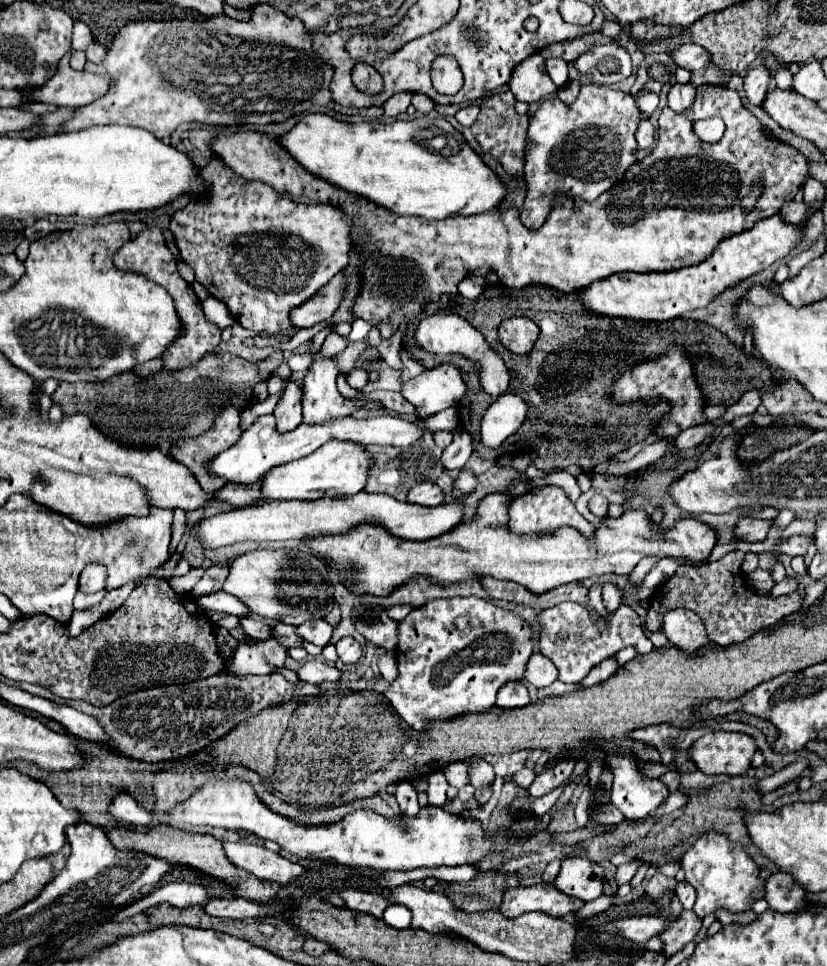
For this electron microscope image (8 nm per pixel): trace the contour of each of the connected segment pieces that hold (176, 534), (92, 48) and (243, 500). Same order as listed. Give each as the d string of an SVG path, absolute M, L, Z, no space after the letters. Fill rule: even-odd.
M181 509L174 510L173 522L172 522L172 533L169 546L169 558L171 558L176 552L179 543L185 533L186 526L186 512Z
M91 42L91 44L87 46L85 54L87 54L87 60L91 60L91 62L101 62L103 56L105 56L105 48L99 46L97 42Z
M227 484L221 492L219 492L221 500L223 502L229 502L233 504L235 508L237 506L249 506L253 502L261 502L261 496L259 496L259 486L257 484L247 484L247 486L241 486L241 484Z

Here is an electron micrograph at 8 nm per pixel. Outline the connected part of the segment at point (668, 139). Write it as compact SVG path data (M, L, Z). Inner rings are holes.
M703 84L703 86L697 88L695 104L693 104L693 108L691 108L687 114L677 114L677 112L673 112L671 108L665 108L665 110L661 112L661 116L659 116L659 138L657 138L655 148L645 156L643 162L635 162L635 164L627 170L627 174L625 174L611 190L603 192L603 194L601 194L597 200L593 200L593 202L585 202L573 198L561 198L561 200L557 202L555 210L549 214L549 218L547 218L545 224L543 224L539 230L529 230L529 228L525 228L521 220L519 220L519 212L517 212L517 210L511 210L511 208L509 208L509 210L493 208L493 210L483 212L483 214L475 214L475 216L453 216L453 218L439 220L439 222L425 222L425 220L415 218L415 216L413 216L413 218L397 216L397 214L393 214L393 212L389 212L389 210L385 210L385 208L381 208L381 206L377 206L377 204L373 204L373 202L367 202L365 198L359 198L359 196L353 196L353 194L349 194L349 192L343 192L343 190L331 186L329 182L325 182L325 180L321 180L321 178L309 174L309 172L307 172L305 168L301 168L301 166L299 166L299 164L297 164L297 162L295 162L295 160L293 160L293 158L277 144L277 142L271 142L267 136L261 136L259 132L237 132L237 134L229 134L229 136L219 136L219 138L211 144L211 148L213 148L215 154L219 154L219 156L225 160L225 164L227 164L235 174L239 174L239 176L245 178L245 180L269 184L273 190L277 190L277 192L281 192L281 194L291 194L291 198L293 198L295 202L301 202L301 204L311 204L311 202L327 204L327 202L329 202L331 206L335 206L335 208L347 212L347 216L353 218L353 220L351 220L351 242L353 242L353 252L359 256L361 292L359 292L359 296L357 296L355 302L353 302L351 314L353 314L353 318L363 318L363 320L371 322L375 328L377 328L383 320L389 320L391 326L393 326L393 332L399 330L401 320L407 320L407 324L413 324L413 322L419 318L419 314L425 312L427 304L439 302L443 294L451 294L451 296L453 296L457 284L459 284L463 278L467 278L473 270L481 268L483 264L489 266L491 270L495 270L495 272L499 274L501 282L503 282L505 286L509 286L509 288L525 288L525 286L531 286L531 284L541 284L541 286L555 288L555 290L561 290L561 292L575 292L575 290L581 290L581 288L589 286L589 284L595 282L595 280L607 278L607 276L617 274L617 272L627 272L627 270L631 270L631 272L665 272L665 270L675 270L675 268L683 268L683 266L691 266L691 264L703 262L703 260L715 250L715 246L717 246L717 242L719 242L721 238L727 238L727 236L731 236L731 234L739 234L739 232L743 232L743 230L749 230L757 220L767 218L767 216L773 216L783 204L791 202L791 200L795 198L795 194L799 192L799 188L803 186L805 178L807 178L807 160L805 160L805 156L803 156L797 148L785 144L785 142L781 142L781 140L771 138L771 136L765 132L765 126L761 124L761 120L759 120L751 110L745 108L743 98L739 96L737 90L721 88L721 86L713 86L713 84ZM709 116L719 116L719 118L723 118L723 122L725 122L725 134L723 134L723 138L721 138L719 142L715 142L715 144L705 144L705 142L701 142L699 138L695 138L695 134L693 134L693 130L691 130L691 126L693 126L695 120L709 118ZM757 178L763 182L763 192L761 192L761 196L759 196L759 208L753 208L753 210L749 210L749 212L747 212L747 210L741 210L741 202L743 202L743 198L745 198L747 194L751 194L753 182L755 182Z

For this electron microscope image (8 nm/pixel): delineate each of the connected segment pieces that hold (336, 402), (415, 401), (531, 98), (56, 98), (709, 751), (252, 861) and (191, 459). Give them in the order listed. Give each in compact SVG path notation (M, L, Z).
M315 360L315 364L307 370L303 380L303 422L319 424L331 422L352 414L355 408L379 408L381 404L353 402L341 396L337 390L335 378L339 376L339 368L333 360Z
M439 364L409 380L401 394L415 408L419 418L427 418L449 406L455 406L467 392L461 368L453 364Z
M533 54L531 58L527 58L527 62L521 62L513 70L509 88L519 102L527 104L545 100L557 90L557 86L551 82L545 70L545 60L541 54Z
M71 49L59 62L59 70L47 80L47 84L35 94L39 102L53 104L53 106L69 106L69 108L81 108L85 104L91 104L99 96L103 96L109 88L109 78L89 72L77 72L69 66Z
M709 732L691 746L691 758L703 774L743 776L757 752L755 738L741 732Z
M223 842L223 850L231 864L237 868L247 870L249 874L261 878L261 880L273 880L279 884L287 884L299 874L303 874L303 868L299 864L289 862L277 852L267 850L259 844L249 842Z
M227 408L215 418L215 426L209 432L205 432L203 436L189 438L183 442L177 440L173 444L173 456L175 456L175 460L183 462L193 472L193 476L201 484L203 492L213 496L225 482L221 478L207 474L207 470L203 468L203 462L207 462L209 458L217 456L219 452L231 448L239 440L239 436L241 436L239 410Z

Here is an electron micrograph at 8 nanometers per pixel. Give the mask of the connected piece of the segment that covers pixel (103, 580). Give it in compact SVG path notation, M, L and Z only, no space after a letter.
M93 562L91 566L83 568L83 574L79 576L79 592L83 594L97 594L107 584L107 566L99 566L99 562Z

